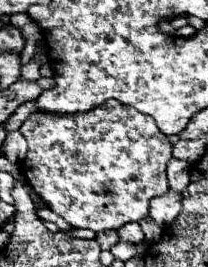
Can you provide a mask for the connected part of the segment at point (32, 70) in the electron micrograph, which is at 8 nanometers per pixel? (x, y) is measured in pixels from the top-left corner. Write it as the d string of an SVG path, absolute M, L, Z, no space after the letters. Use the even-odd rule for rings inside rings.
M31 59L27 65L23 65L23 69L21 69L21 79L33 81L33 79L37 79L37 77L41 77L41 75L39 75L39 61L37 61L37 59Z

